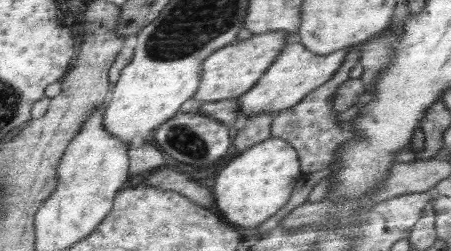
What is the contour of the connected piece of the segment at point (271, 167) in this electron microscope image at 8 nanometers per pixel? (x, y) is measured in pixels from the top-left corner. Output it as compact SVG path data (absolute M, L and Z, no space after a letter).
M269 137L243 151L219 172L214 186L216 213L221 220L237 226L237 229L259 227L289 201L292 191L303 178L299 153L292 144L281 138Z

